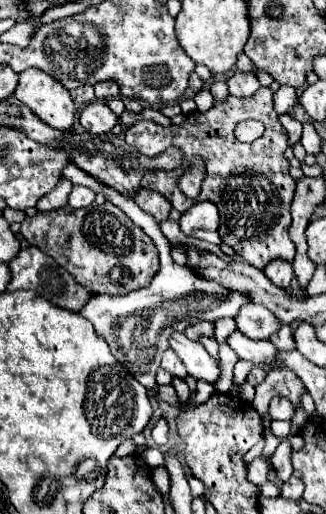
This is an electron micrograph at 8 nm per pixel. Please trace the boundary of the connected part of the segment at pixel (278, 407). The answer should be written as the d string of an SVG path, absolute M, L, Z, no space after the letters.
M273 397L271 399L271 405L269 405L269 417L271 419L291 421L293 415L295 415L295 407L291 405L291 401L287 401L285 397Z

